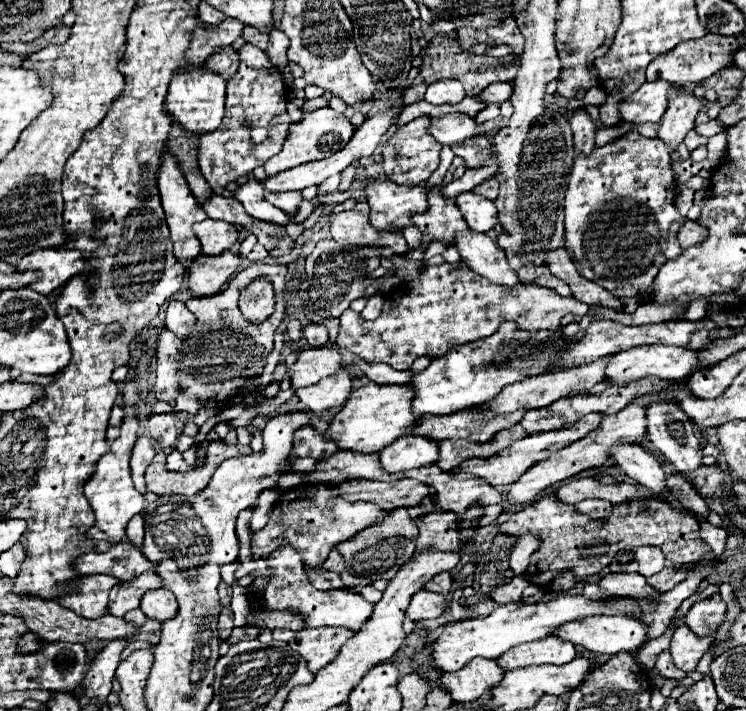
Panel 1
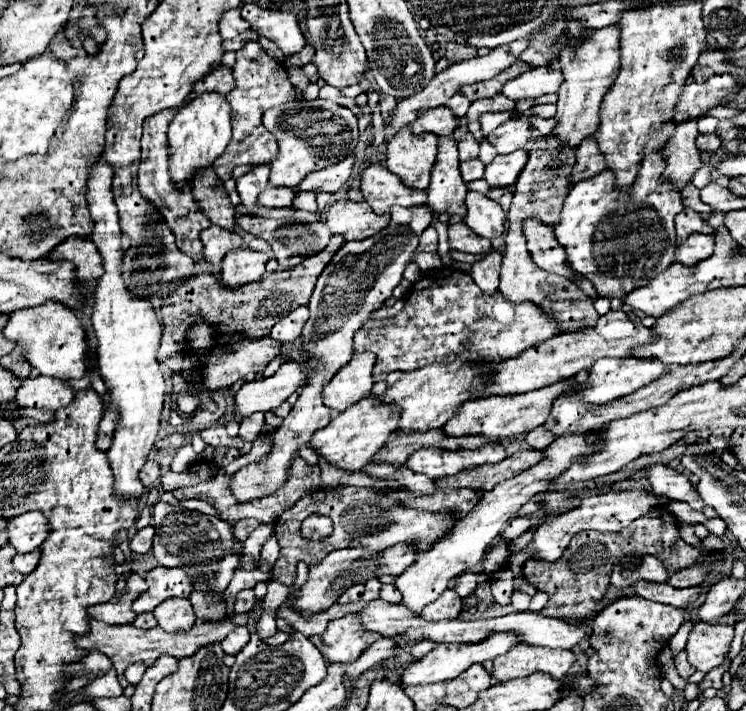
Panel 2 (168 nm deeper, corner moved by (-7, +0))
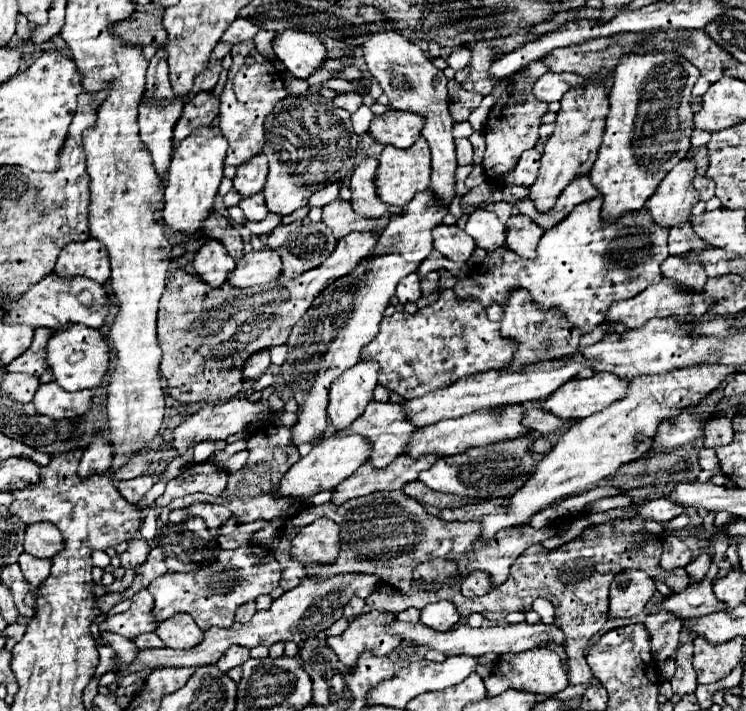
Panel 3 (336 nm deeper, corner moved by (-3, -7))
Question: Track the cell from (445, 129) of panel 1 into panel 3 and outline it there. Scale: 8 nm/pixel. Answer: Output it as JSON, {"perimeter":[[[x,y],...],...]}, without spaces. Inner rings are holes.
{"perimeter":[[[390,109],[384,115],[374,117],[368,133],[376,143],[406,149],[412,147],[412,143],[420,137],[422,127],[424,119],[420,115]]]}

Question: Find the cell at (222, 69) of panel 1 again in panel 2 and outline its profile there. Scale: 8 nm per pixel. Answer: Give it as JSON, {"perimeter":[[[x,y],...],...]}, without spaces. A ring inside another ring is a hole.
{"perimeter":[[[222,64],[222,66],[218,66],[214,72],[210,72],[208,76],[200,78],[200,80],[194,84],[192,96],[198,96],[200,92],[210,92],[210,90],[228,94],[232,88],[234,88],[234,74],[232,74],[232,68],[228,68],[228,66]]]}

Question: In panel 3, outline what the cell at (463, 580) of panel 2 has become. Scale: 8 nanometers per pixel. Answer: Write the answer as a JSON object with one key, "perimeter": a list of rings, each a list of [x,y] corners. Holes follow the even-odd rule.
{"perimeter":[[[482,571],[470,573],[462,581],[462,593],[466,597],[480,597],[480,595],[486,595],[490,589],[492,589],[492,579],[488,573],[482,573]]]}

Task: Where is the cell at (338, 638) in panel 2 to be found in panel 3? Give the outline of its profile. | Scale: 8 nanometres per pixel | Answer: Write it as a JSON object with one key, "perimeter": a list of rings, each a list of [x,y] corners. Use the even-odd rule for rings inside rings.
{"perimeter":[[[374,609],[356,617],[348,629],[338,637],[328,637],[328,645],[336,651],[342,663],[356,663],[358,655],[364,651],[374,651],[376,655],[388,655],[400,647],[402,639],[392,635],[386,625],[396,621],[396,613]]]}

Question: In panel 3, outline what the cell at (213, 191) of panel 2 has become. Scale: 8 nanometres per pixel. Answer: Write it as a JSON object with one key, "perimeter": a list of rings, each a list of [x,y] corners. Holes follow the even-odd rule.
{"perimeter":[[[216,211],[204,221],[202,227],[204,235],[208,235],[210,239],[216,239],[220,243],[224,243],[224,247],[228,249],[228,253],[234,257],[234,261],[240,261],[244,255],[244,243],[240,239],[240,233],[234,225],[230,225],[230,219],[218,215]]]}

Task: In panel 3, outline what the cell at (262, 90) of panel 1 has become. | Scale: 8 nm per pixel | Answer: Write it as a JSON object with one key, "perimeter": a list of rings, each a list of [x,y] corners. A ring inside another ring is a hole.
{"perimeter":[[[254,39],[232,45],[232,59],[234,63],[228,71],[228,81],[220,95],[220,131],[228,139],[226,165],[240,165],[262,151],[264,119],[274,109],[274,105],[288,95],[288,91],[276,67],[256,51]],[[246,57],[252,57],[252,63],[246,63]]]}

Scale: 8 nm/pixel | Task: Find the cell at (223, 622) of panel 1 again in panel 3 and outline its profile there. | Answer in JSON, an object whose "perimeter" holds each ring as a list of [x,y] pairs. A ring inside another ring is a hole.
{"perimeter":[[[230,647],[224,653],[224,659],[220,659],[220,663],[216,663],[216,667],[220,669],[220,673],[228,673],[230,669],[244,665],[250,659],[250,651],[244,647]]]}

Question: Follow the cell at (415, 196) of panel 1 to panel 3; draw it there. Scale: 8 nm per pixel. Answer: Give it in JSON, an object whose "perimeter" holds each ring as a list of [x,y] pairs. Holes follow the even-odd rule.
{"perimeter":[[[368,157],[354,169],[350,179],[350,191],[352,191],[350,205],[358,215],[364,217],[380,217],[386,211],[394,211],[394,207],[386,205],[376,195],[376,185],[374,185],[376,169],[378,169],[378,161]]]}

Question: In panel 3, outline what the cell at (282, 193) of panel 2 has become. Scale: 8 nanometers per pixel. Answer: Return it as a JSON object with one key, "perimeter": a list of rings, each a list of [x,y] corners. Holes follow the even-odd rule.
{"perimeter":[[[256,193],[250,197],[242,197],[238,207],[244,211],[248,221],[262,221],[268,215],[268,209],[264,207],[264,195]]]}

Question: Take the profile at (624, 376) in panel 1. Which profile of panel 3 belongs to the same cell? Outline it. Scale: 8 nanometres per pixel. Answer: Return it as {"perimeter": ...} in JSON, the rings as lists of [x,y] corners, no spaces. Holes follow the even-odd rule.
{"perimeter":[[[594,373],[590,379],[570,379],[544,399],[542,409],[560,419],[584,419],[624,397],[628,381],[608,373]]]}

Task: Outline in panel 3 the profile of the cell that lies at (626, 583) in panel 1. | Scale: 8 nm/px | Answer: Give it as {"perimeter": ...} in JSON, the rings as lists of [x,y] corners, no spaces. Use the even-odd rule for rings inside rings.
{"perimeter":[[[710,511],[706,517],[703,518],[702,525],[706,531],[710,531],[713,535],[712,544],[715,553],[712,557],[712,563],[708,574],[704,581],[700,583],[692,583],[688,585],[686,591],[670,595],[662,601],[662,607],[666,607],[670,613],[682,617],[682,619],[692,619],[692,617],[702,617],[702,615],[710,615],[716,611],[724,611],[724,603],[720,603],[713,593],[713,581],[718,578],[719,564],[723,559],[726,549],[730,543],[725,535],[714,526],[714,519],[716,513]]]}

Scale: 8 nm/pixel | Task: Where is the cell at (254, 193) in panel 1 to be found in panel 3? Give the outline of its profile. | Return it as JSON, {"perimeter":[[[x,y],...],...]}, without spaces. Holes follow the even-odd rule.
{"perimeter":[[[260,153],[254,159],[248,159],[238,167],[238,173],[234,177],[234,189],[242,197],[250,197],[254,193],[260,193],[264,189],[268,175],[268,161],[266,155]]]}

